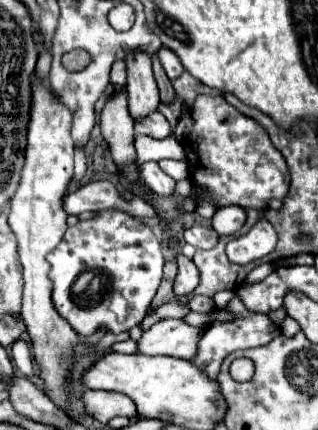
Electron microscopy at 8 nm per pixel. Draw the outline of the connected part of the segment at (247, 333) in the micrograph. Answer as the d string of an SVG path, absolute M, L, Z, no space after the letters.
M234 296L234 298L228 302L226 310L234 316L234 320L230 320L230 322L212 322L212 324L202 332L202 338L200 338L200 342L198 342L198 354L196 354L196 358L192 358L192 364L194 364L196 368L204 370L204 374L208 374L208 378L212 378L212 380L218 380L222 360L224 360L230 352L244 350L244 348L264 346L264 344L268 344L270 340L274 340L274 338L280 334L280 326L276 326L266 314L256 314L256 312L246 310L246 306L240 302L238 296Z

